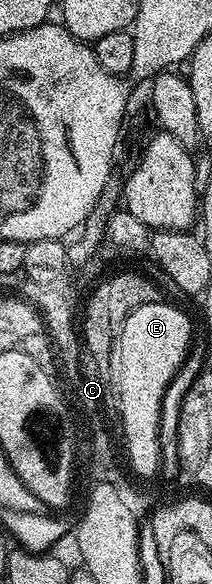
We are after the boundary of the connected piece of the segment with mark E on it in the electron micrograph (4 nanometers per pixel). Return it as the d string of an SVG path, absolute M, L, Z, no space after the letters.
M159 301L140 305L130 314L130 324L122 331L122 340L115 346L115 372L120 381L123 398L124 433L122 439L126 443L126 455L130 458L130 467L138 475L159 474L162 459L162 445L159 439L158 422L160 421L161 401L168 389L169 382L180 369L190 349L192 330L190 319L178 307Z

